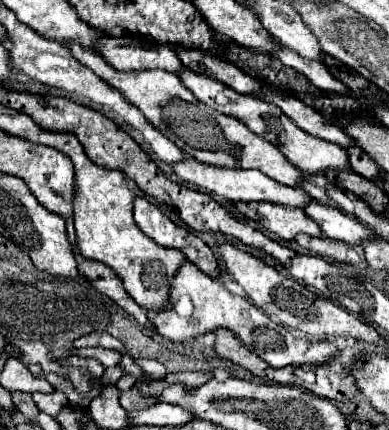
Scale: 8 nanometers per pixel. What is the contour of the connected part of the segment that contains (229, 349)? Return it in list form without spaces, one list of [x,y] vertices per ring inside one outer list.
[[[225,328],[215,330],[215,336],[217,336],[215,352],[221,358],[227,358],[227,360],[247,368],[255,376],[265,376],[271,382],[285,384],[285,372],[275,372],[275,368],[271,368],[261,358],[257,358],[257,354],[253,354],[253,350],[245,348],[243,342],[231,330],[225,330]]]

